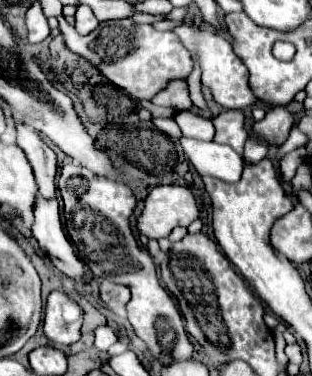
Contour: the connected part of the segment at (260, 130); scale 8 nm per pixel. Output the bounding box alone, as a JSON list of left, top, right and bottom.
[254,107,292,145]

